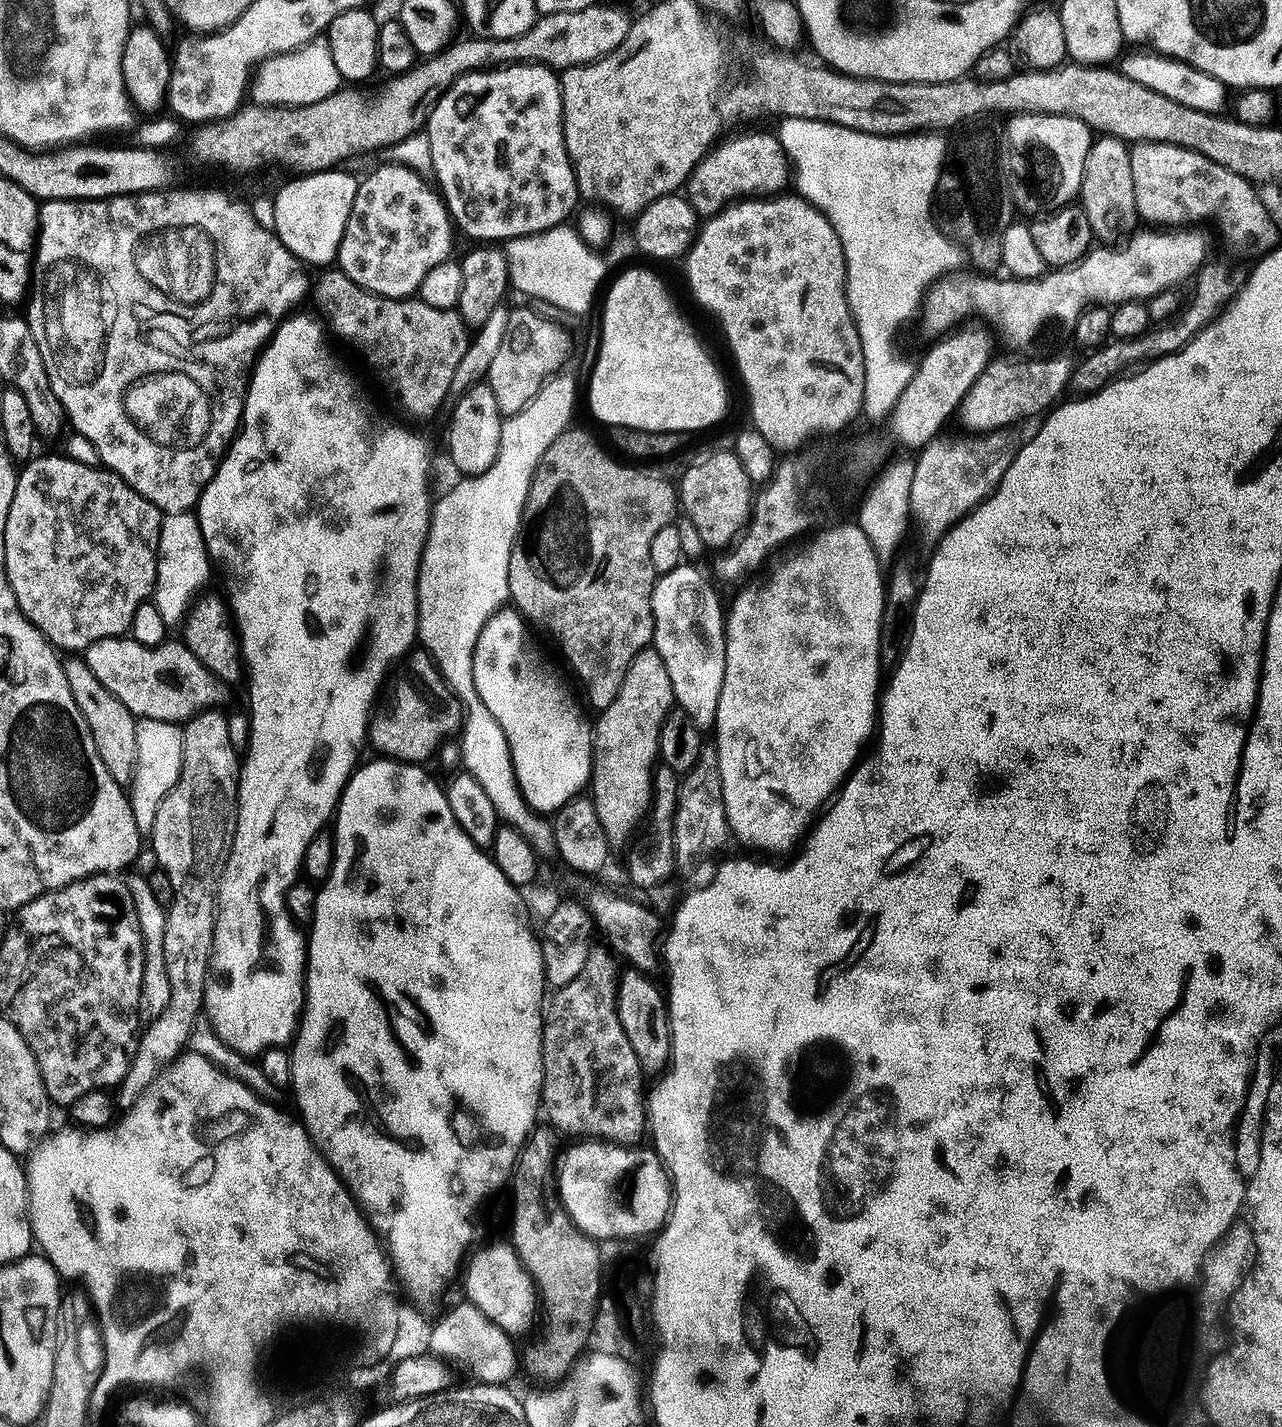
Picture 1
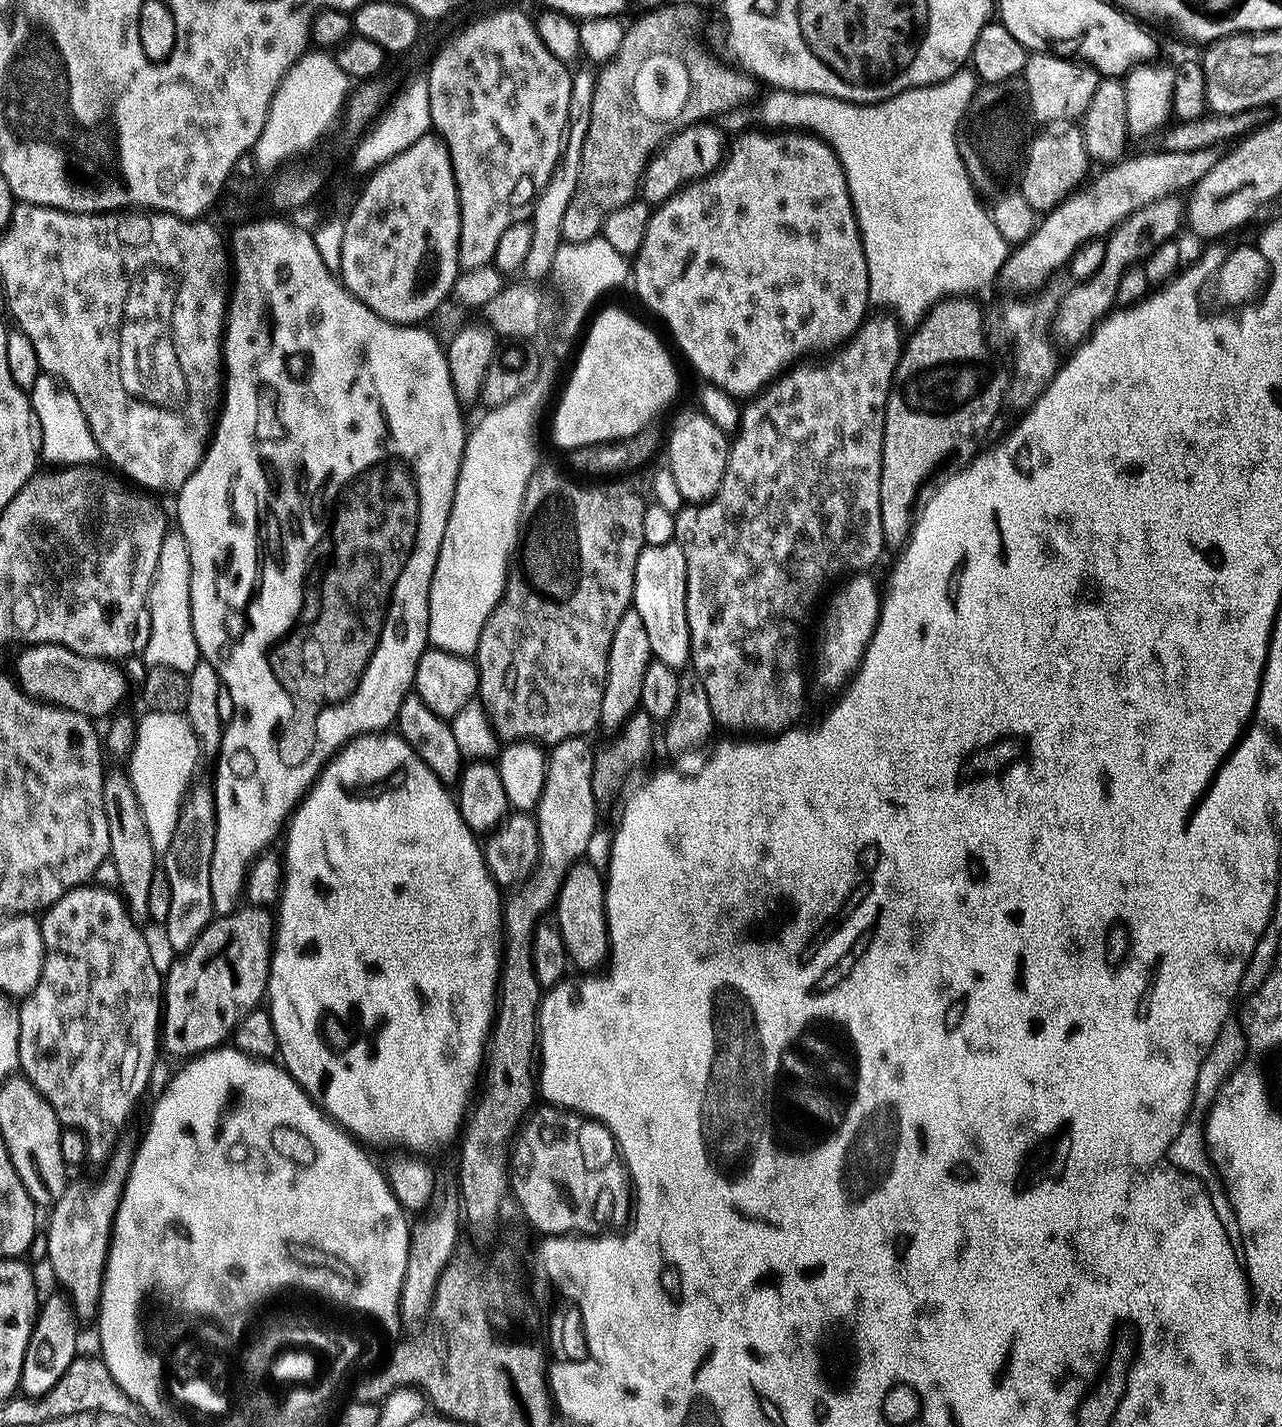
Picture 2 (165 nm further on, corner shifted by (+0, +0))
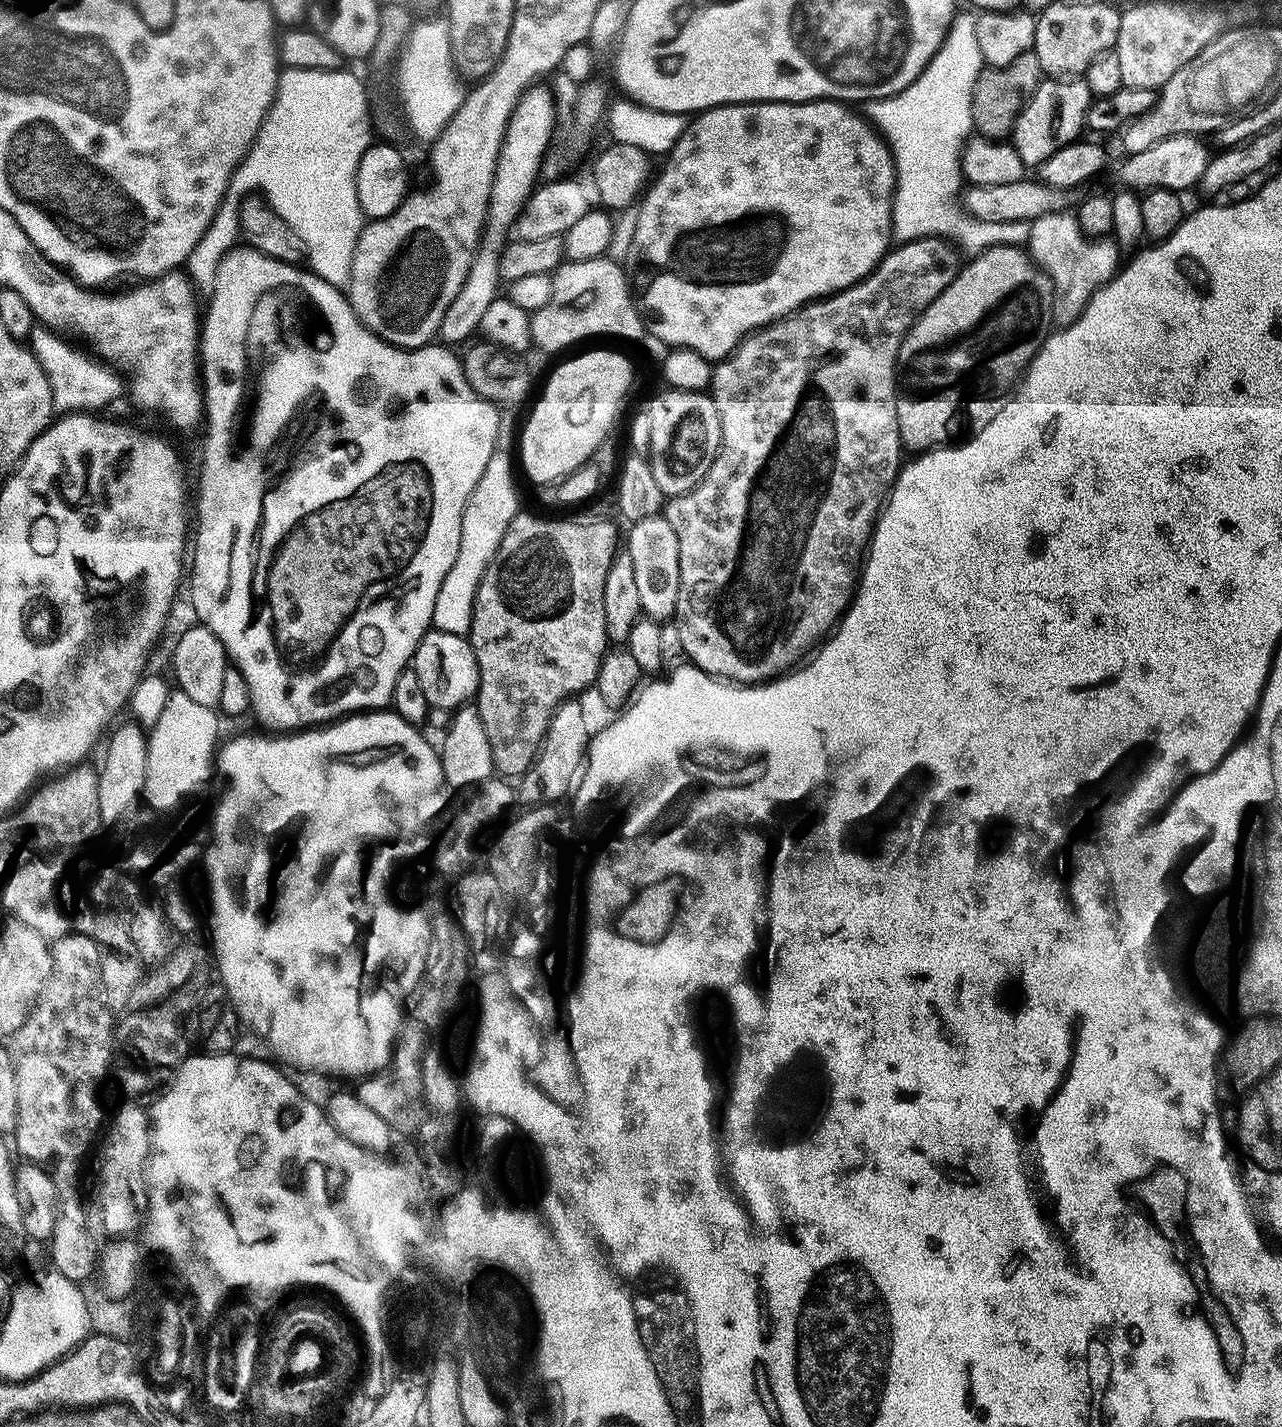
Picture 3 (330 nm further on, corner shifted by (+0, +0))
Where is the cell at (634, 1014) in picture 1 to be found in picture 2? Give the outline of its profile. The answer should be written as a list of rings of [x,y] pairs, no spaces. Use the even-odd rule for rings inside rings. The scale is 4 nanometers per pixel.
[[[578,862],[568,871],[560,895],[557,896],[556,915],[558,914],[557,927],[560,936],[567,946],[571,965],[584,974],[599,971],[611,955],[611,944],[608,936],[608,917],[605,906],[607,885],[603,875],[589,862]]]

